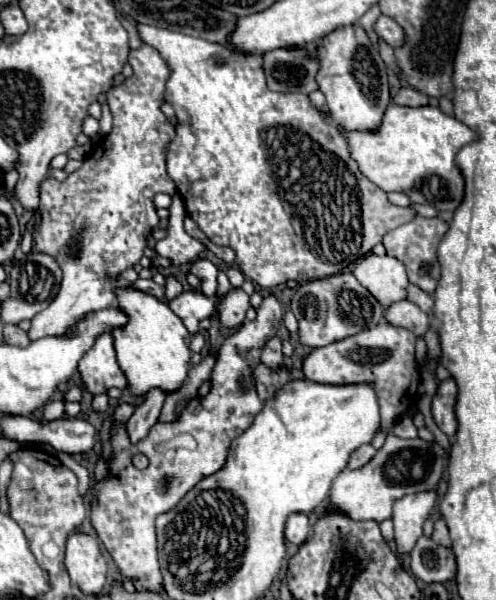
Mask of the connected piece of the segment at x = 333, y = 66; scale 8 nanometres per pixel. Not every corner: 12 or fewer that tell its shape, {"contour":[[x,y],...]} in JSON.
{"contour":[[359,25],[315,47],[317,85],[343,129],[373,131],[387,67]]}

